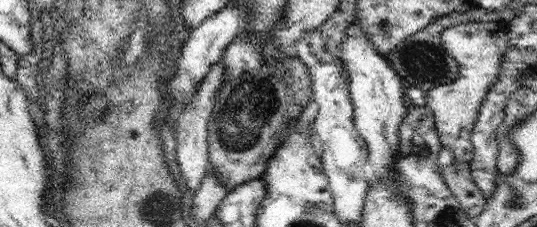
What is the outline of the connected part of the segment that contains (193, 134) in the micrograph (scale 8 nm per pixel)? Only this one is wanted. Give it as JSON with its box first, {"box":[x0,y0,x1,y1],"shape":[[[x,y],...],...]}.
{"box":[176,61,224,193],"shape":[[[218,61],[213,69],[210,69],[208,75],[204,75],[196,95],[192,97],[192,101],[180,111],[177,117],[179,125],[176,129],[176,161],[180,168],[181,177],[186,180],[186,185],[192,189],[192,193],[200,189],[200,183],[204,177],[209,173],[209,150],[208,150],[208,120],[214,112],[214,104],[218,102],[218,92],[224,85],[224,63]]]}

